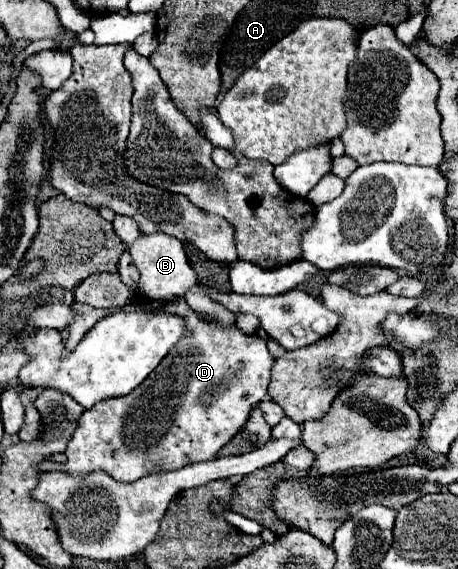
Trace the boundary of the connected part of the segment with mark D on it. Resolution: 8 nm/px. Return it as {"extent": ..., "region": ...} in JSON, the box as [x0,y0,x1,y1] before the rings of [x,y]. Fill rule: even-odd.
{"extent":[65,297,275,483],"region":[[[183,297],[179,299],[173,299],[167,307],[173,309],[173,313],[177,315],[183,315],[187,319],[187,333],[183,333],[183,337],[171,347],[171,353],[161,361],[161,365],[155,369],[155,373],[151,373],[151,377],[147,377],[147,381],[143,381],[143,385],[139,385],[139,389],[131,391],[127,397],[117,397],[117,399],[107,399],[107,401],[101,401],[97,403],[93,409],[87,409],[79,421],[77,421],[77,429],[73,431],[69,443],[67,443],[67,449],[65,449],[65,455],[67,455],[67,463],[65,463],[65,471],[67,473],[73,473],[73,475],[79,475],[79,473],[89,473],[89,471],[95,471],[95,469],[103,469],[107,471],[113,479],[117,481],[125,481],[125,483],[131,483],[135,479],[141,479],[149,473],[161,473],[161,471],[173,471],[173,469],[181,469],[189,463],[197,463],[197,461],[207,461],[207,459],[213,459],[217,455],[217,451],[231,441],[231,437],[245,425],[251,409],[263,401],[263,397],[267,395],[267,385],[269,385],[269,377],[271,377],[271,367],[273,367],[273,361],[275,357],[271,357],[269,349],[267,349],[267,341],[257,335],[257,333],[245,333],[241,331],[235,323],[231,325],[215,325],[215,323],[209,323],[209,321],[203,321],[199,319],[191,309],[189,305],[185,303]]]}

